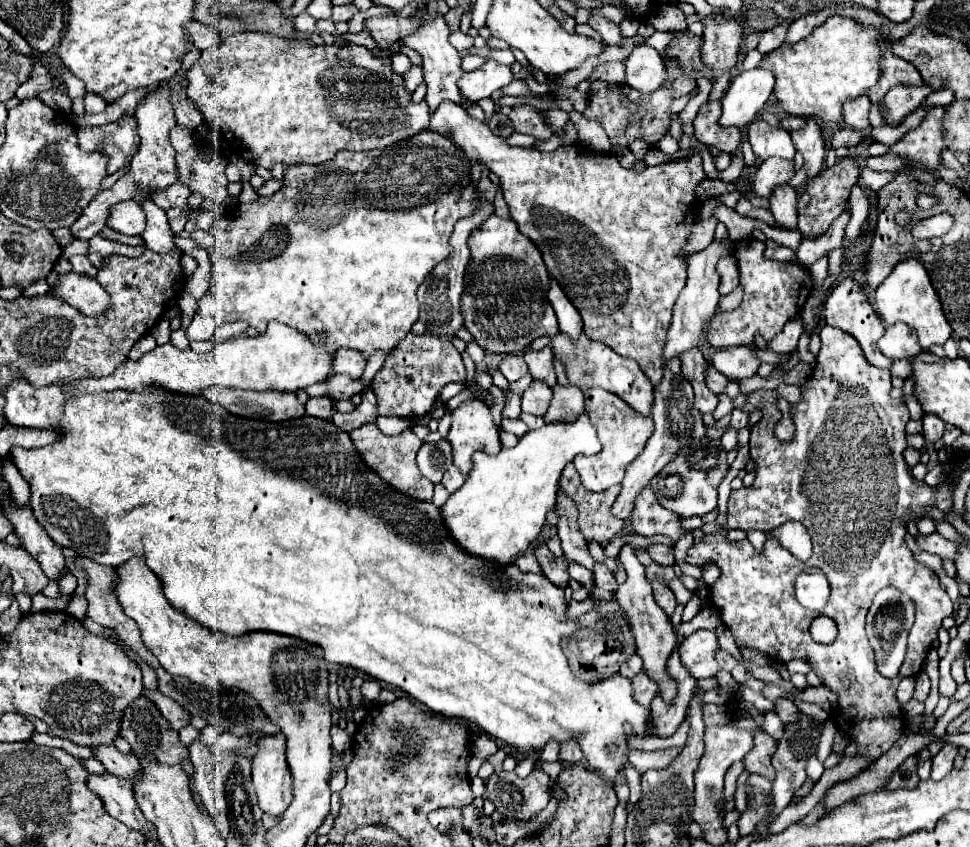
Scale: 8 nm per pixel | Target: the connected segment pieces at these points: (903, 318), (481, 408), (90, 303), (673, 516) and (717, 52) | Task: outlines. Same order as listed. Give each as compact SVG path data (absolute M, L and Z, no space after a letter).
M916 258L902 260L890 272L890 276L878 286L876 312L886 324L896 324L896 322L910 324L910 328L914 328L918 334L918 344L922 350L930 350L936 344L942 346L952 336L952 328L950 328L948 320L944 318L938 294L934 292L924 266Z
M478 398L466 400L456 410L452 410L448 442L452 444L454 464L464 472L472 470L474 452L482 450L486 454L498 454L502 450L492 412Z
M68 272L60 278L56 294L86 316L100 316L112 304L110 294L98 284L98 280L74 272Z
M650 486L638 494L630 522L632 522L632 528L636 534L642 534L646 538L656 536L656 534L668 536L672 540L672 546L678 542L680 536L684 536L688 532L682 526L682 516L678 516L676 512L664 510L660 506L660 502L654 498Z
M712 16L702 20L706 30L702 34L704 42L700 46L702 62L712 70L710 82L716 82L724 72L732 72L738 62L738 48L742 42L742 28L736 20L724 16L724 24L716 24Z

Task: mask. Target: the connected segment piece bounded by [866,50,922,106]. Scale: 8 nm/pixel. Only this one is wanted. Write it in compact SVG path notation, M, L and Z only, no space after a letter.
M886 50L886 56L882 60L882 80L878 80L878 84L874 88L870 88L870 92L866 92L866 96L870 98L872 104L880 104L886 96L886 92L892 86L898 84L922 84L922 76L920 72L906 60L894 56L890 50Z

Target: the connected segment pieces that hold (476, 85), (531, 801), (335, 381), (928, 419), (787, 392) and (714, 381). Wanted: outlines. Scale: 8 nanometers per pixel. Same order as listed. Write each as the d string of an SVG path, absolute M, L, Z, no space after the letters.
M488 60L478 70L466 72L460 78L458 86L466 98L478 102L482 98L490 98L496 90L500 90L502 86L506 86L510 82L512 82L510 66L498 64L496 60Z
M534 770L526 778L518 778L514 772L500 772L500 776L492 774L486 780L488 798L494 802L496 810L504 818L510 818L510 820L530 820L530 818L538 816L548 806L548 802L552 798L548 786L550 786L550 776L542 770Z
M334 374L334 376L326 378L324 382L308 386L306 394L310 398L314 398L314 396L328 396L332 400L350 400L352 394L362 392L362 390L364 390L364 386L362 386L360 378L358 380L350 380L350 376Z
M926 414L924 416L924 438L928 440L928 442L936 442L936 440L940 440L942 438L942 434L944 434L944 422L940 420L940 418L936 418L934 414Z
M778 386L776 392L778 392L778 396L786 398L790 404L802 402L802 388L800 386Z
M710 368L710 372L706 372L706 384L708 388L714 392L714 394L724 394L726 392L726 386L730 384L730 380L726 376L722 376L720 372L714 372Z

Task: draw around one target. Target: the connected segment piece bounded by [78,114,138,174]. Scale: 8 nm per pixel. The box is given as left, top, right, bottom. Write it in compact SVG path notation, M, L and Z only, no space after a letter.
M126 114L116 122L104 126L86 126L78 130L78 142L84 150L104 150L110 158L108 172L114 174L120 168L126 168L138 150L138 132L136 118Z

